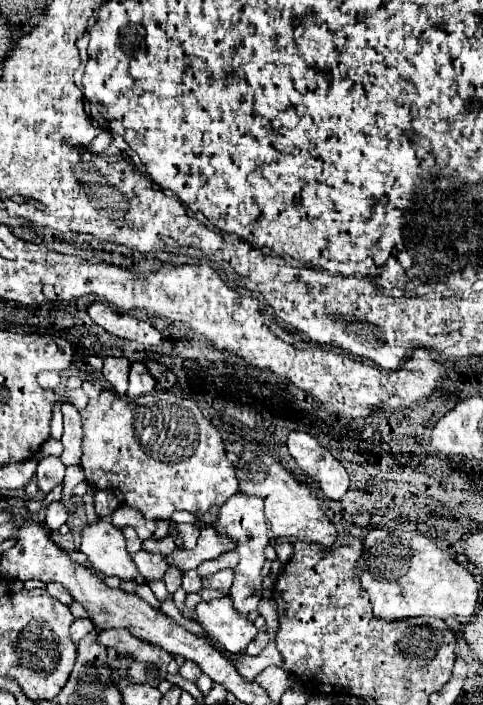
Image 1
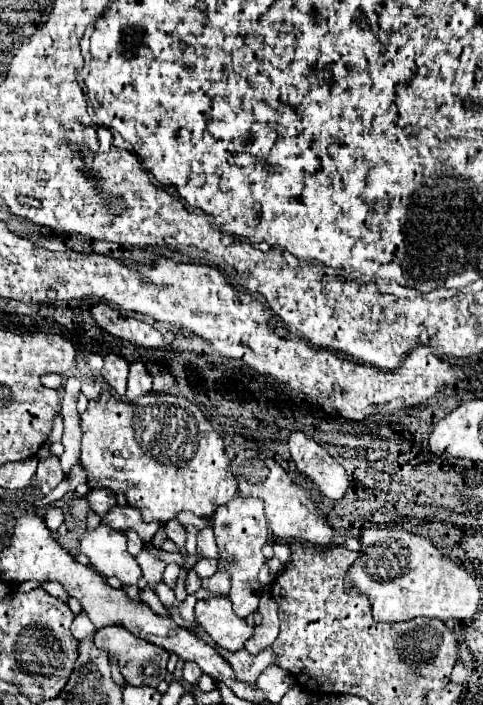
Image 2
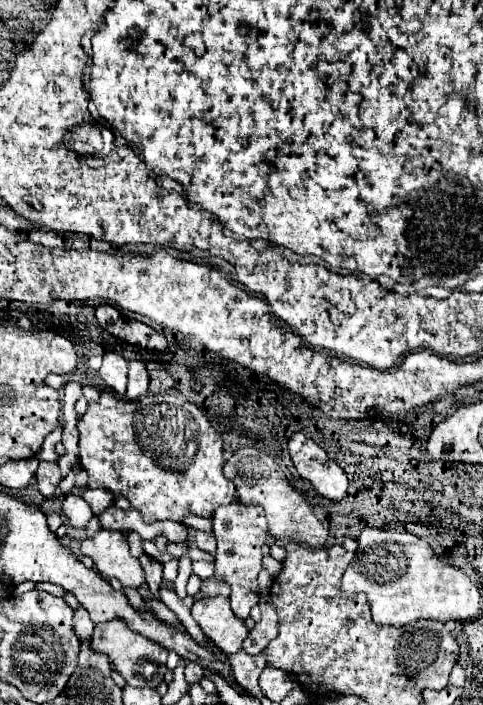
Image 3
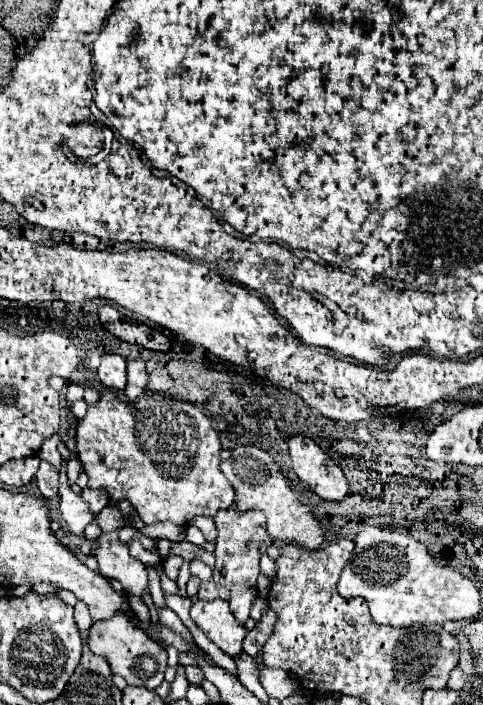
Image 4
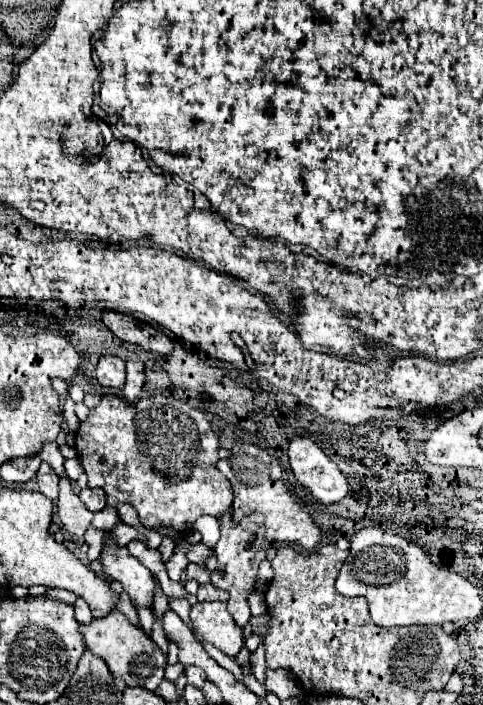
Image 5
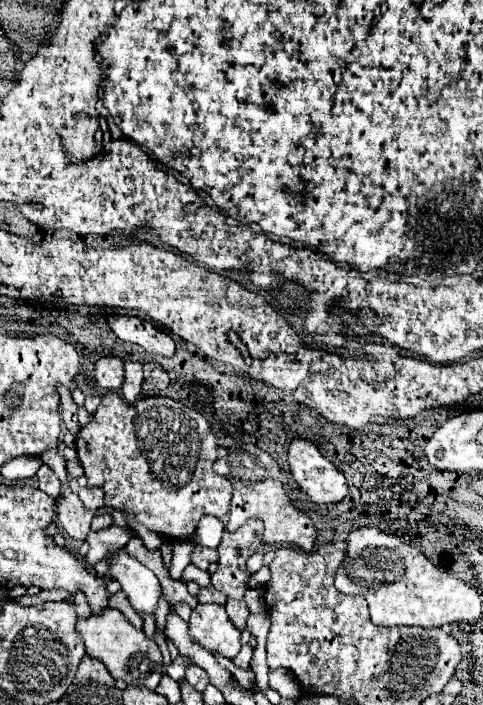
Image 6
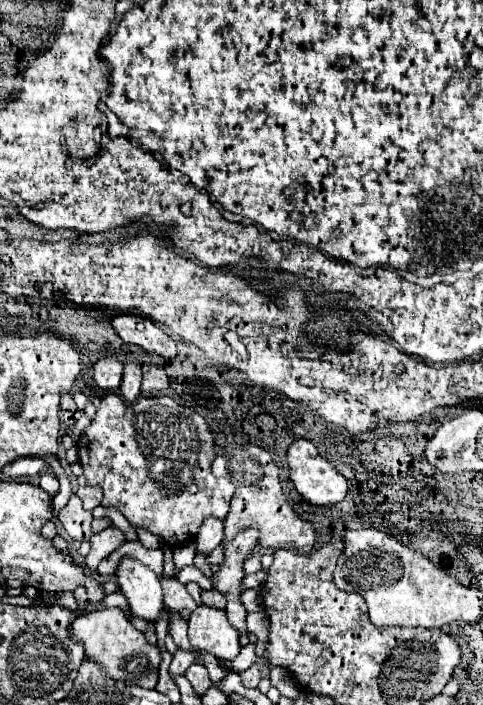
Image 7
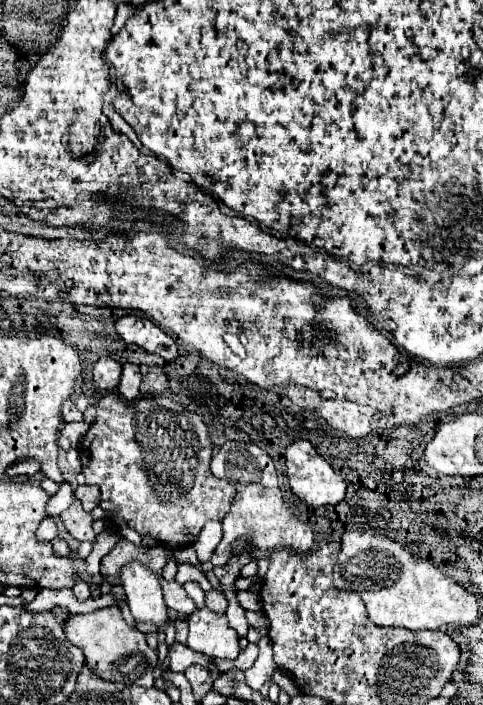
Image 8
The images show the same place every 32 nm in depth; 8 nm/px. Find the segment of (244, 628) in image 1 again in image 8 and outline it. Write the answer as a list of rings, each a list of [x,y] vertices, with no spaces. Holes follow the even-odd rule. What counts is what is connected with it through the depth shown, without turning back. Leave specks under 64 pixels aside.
[[[196,608],[190,616],[188,616],[188,646],[204,656],[210,658],[224,658],[224,660],[234,660],[240,654],[238,648],[238,634],[234,632],[234,628],[230,628],[228,620],[224,614],[216,614],[210,612],[210,608]]]

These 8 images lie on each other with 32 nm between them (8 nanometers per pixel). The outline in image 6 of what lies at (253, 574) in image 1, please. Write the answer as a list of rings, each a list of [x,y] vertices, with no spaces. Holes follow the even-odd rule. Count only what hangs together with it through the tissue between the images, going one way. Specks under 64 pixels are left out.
[[[248,520],[246,524],[242,524],[234,532],[226,532],[226,524],[224,524],[224,534],[222,534],[222,540],[218,544],[218,570],[212,574],[212,586],[216,590],[222,590],[222,592],[228,594],[226,612],[228,612],[230,620],[234,622],[234,626],[238,630],[246,628],[246,620],[250,616],[250,610],[248,610],[248,606],[244,602],[244,594],[250,588],[248,582],[250,582],[252,572],[248,570],[246,562],[256,552],[256,548],[260,548],[260,544],[262,544],[262,532],[264,532],[264,528],[262,528],[260,520]]]

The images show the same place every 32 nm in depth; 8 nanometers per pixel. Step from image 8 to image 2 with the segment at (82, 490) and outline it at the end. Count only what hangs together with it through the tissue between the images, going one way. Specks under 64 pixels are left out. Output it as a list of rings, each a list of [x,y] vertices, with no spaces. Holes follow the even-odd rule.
[[[90,490],[86,498],[98,516],[108,514],[110,508],[116,506],[116,494],[110,490]]]

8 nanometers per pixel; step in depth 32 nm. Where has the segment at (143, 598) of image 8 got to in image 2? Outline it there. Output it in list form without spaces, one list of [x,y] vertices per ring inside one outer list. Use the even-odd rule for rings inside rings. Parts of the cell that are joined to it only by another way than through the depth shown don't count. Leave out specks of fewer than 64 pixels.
[[[100,522],[94,530],[86,530],[80,540],[80,551],[102,576],[116,576],[122,584],[138,584],[140,566],[126,550],[126,536]]]

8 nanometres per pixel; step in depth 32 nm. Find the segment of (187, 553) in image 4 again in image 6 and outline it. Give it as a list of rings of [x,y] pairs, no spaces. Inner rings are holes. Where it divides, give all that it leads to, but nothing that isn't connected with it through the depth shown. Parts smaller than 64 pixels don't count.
[[[199,545],[195,546],[192,554],[192,563],[201,570],[208,571],[209,564],[218,561],[217,549],[201,548]]]

